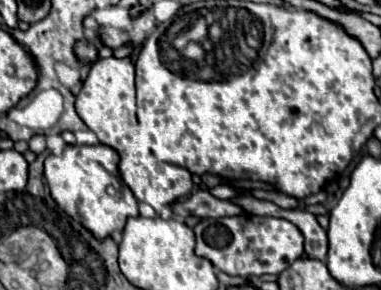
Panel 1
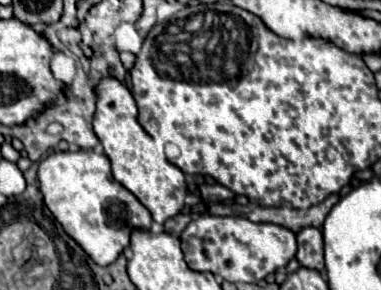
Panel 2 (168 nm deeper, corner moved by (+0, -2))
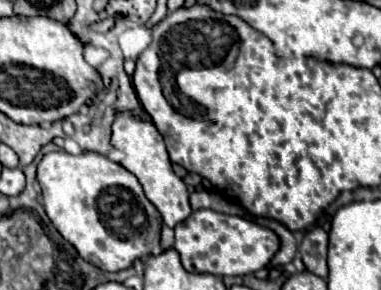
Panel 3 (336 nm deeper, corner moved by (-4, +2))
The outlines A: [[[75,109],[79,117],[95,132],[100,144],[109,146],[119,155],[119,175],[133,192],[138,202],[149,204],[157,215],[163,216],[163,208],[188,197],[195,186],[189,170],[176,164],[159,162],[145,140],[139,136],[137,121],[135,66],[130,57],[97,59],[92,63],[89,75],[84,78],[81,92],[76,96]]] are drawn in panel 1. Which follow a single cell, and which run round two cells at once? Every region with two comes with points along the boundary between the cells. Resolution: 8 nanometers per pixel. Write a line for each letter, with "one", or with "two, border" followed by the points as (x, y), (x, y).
A: one

